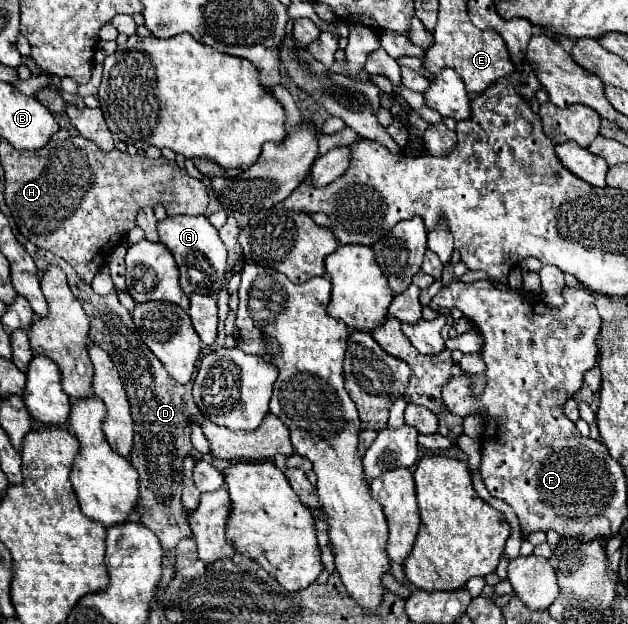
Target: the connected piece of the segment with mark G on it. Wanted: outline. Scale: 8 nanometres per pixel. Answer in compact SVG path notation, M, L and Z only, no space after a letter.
M175 215L167 217L165 221L157 223L161 243L173 253L179 271L181 271L181 289L187 295L199 293L199 295L215 295L225 283L225 261L227 261L227 249L223 241L219 239L217 229L207 221L207 217L187 217L187 215Z

